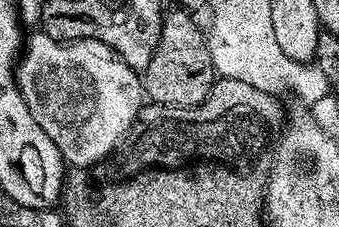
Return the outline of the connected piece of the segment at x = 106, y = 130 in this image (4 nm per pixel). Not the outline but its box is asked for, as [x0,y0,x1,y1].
[17,31,145,168]

